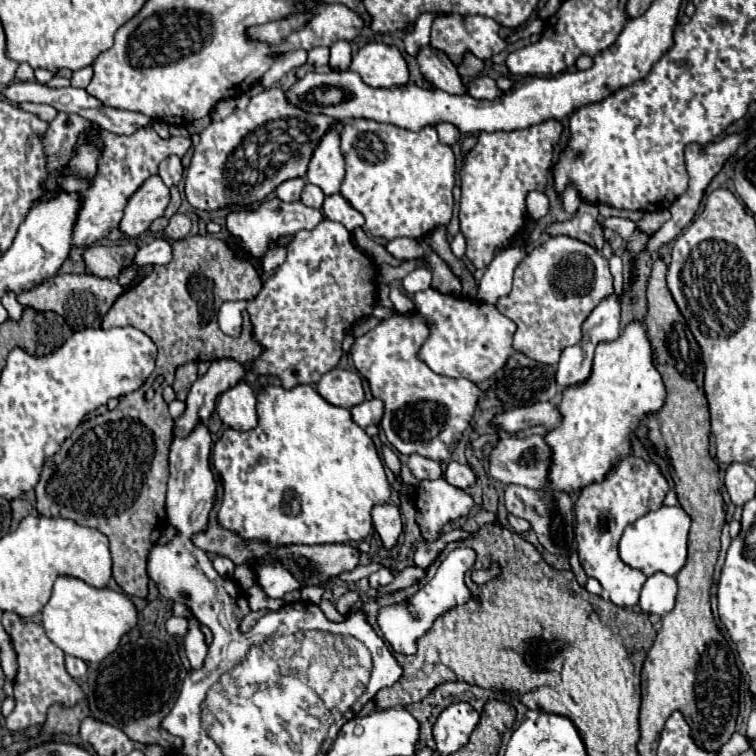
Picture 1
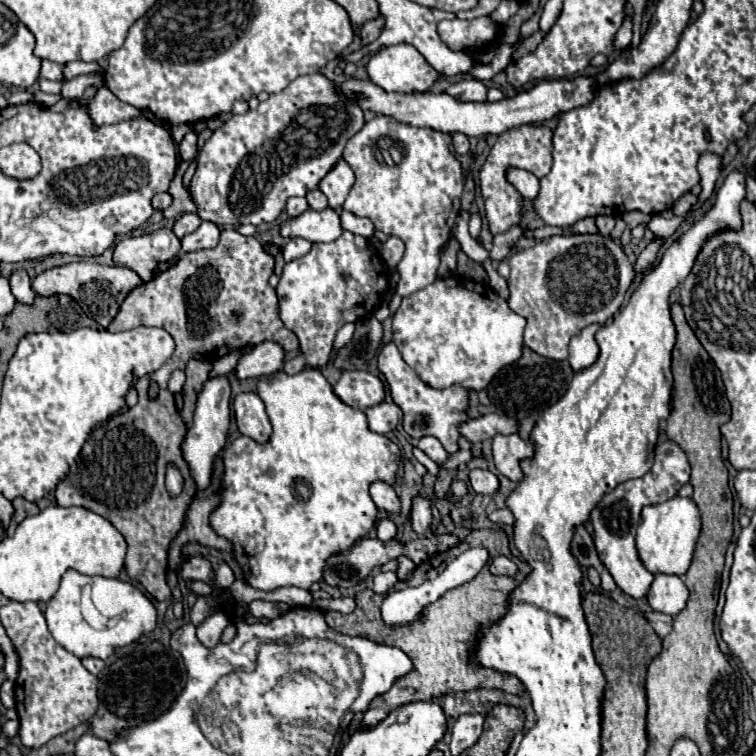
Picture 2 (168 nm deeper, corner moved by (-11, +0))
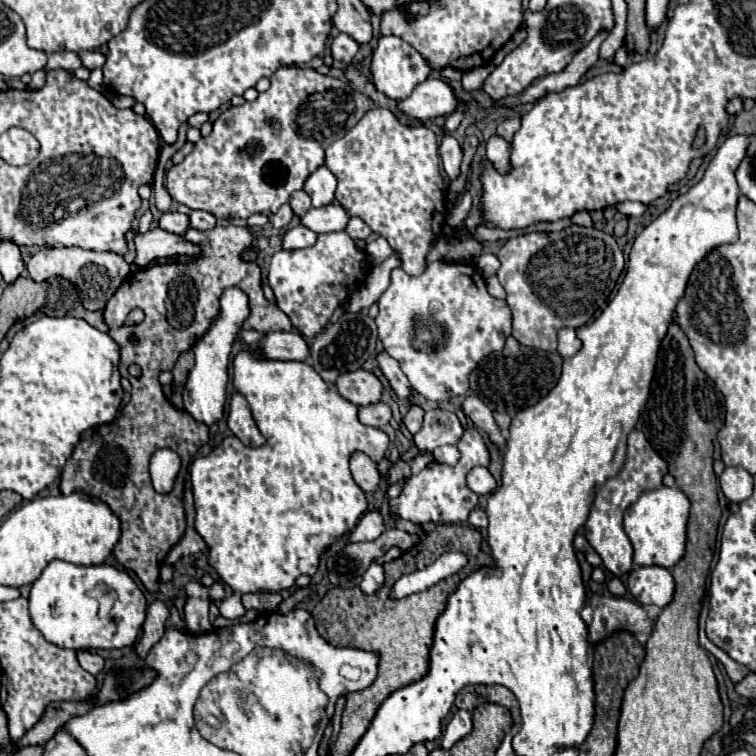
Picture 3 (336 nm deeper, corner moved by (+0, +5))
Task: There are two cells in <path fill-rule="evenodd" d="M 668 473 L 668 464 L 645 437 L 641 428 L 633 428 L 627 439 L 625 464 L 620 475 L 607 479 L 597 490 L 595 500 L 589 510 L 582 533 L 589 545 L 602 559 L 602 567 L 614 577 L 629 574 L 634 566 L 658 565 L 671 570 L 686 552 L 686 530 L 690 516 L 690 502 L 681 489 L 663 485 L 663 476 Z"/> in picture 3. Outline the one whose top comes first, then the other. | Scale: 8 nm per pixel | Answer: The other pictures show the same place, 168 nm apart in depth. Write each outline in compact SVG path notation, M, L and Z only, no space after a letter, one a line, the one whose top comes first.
M633 428L628 435L625 464L620 475L608 478L597 490L588 519L582 529L589 545L601 557L602 567L610 571L614 577L620 578L626 573L629 574L634 568L633 547L623 530L624 513L629 505L639 499L641 494L661 487L666 473L668 473L668 464L653 450L641 428Z
M662 485L646 491L627 507L623 530L633 547L634 566L658 565L671 570L686 552L686 530L690 516L690 502L681 489Z

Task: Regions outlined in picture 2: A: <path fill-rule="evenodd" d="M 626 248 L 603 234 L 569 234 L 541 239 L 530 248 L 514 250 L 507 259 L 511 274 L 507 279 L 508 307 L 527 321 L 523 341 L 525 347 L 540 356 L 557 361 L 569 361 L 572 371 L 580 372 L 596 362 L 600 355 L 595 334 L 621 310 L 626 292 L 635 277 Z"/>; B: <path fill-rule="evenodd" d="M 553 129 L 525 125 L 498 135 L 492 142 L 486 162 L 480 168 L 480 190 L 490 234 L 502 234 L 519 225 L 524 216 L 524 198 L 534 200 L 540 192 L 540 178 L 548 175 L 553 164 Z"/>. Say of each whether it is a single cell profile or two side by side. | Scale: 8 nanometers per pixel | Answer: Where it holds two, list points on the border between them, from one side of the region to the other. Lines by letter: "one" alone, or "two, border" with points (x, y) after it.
A: two, border (601, 325), (599, 323), (589, 323), (568, 342), (568, 359)
B: two, border (539, 178), (523, 168), (511, 168), (507, 172), (507, 179), (524, 197)

